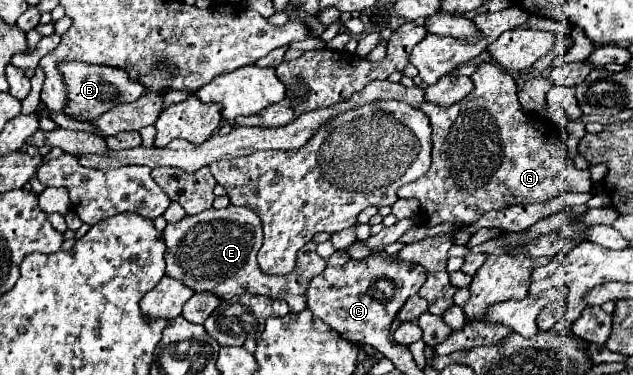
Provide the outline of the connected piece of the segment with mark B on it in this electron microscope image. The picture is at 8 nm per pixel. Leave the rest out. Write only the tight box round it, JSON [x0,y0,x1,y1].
[58,63,144,121]

